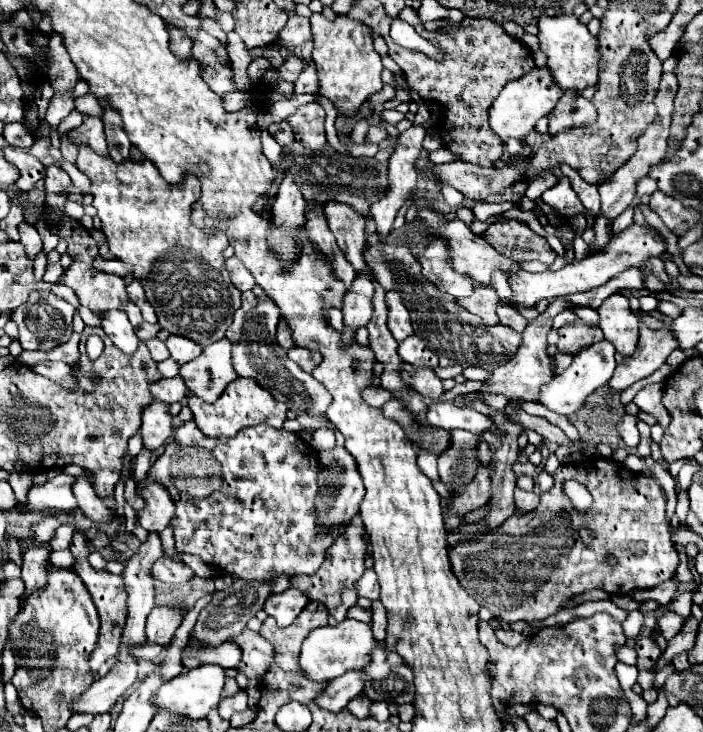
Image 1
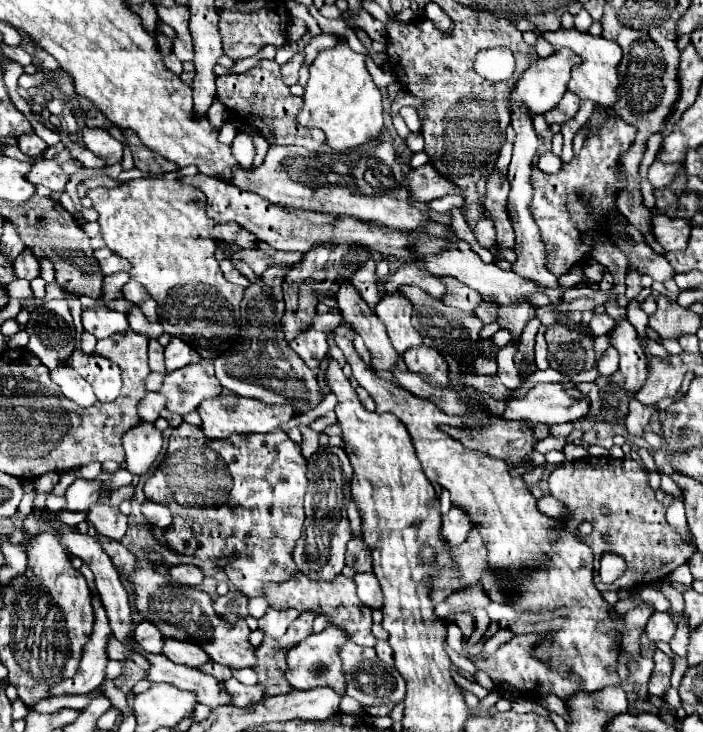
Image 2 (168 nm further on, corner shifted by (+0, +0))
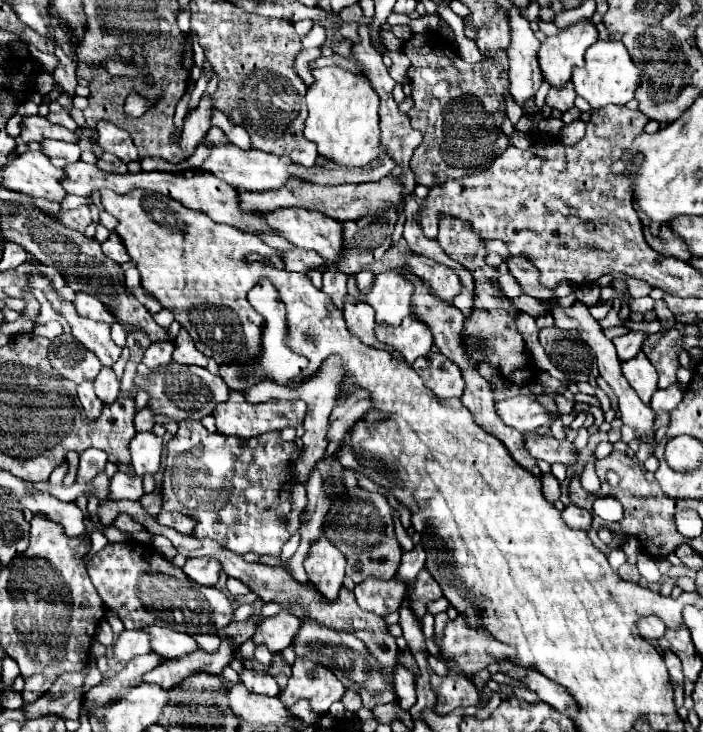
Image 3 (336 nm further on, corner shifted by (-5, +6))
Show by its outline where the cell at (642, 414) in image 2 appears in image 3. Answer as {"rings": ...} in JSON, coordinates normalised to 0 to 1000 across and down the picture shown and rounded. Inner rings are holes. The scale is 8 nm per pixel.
{"rings":[[[962,522],[959,527],[950,527],[947,533],[933,533],[927,541],[927,552],[925,557],[936,566],[936,563],[956,563],[959,555],[964,555],[964,549],[970,549],[973,544],[973,533],[976,527]]]}

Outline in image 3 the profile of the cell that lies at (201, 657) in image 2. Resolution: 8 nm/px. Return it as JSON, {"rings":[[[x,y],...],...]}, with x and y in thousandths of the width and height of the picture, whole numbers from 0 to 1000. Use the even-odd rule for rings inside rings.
{"rings":[[[205,855],[205,861],[213,866],[216,888],[236,899],[256,899],[279,888],[279,877],[270,866],[259,866],[245,858],[230,858],[230,855]]]}

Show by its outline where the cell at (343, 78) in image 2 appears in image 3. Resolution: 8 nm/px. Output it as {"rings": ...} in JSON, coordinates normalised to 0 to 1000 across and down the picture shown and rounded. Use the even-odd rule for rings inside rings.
{"rings":[[[481,90],[450,93],[450,112],[435,126],[438,161],[432,186],[452,199],[452,210],[492,230],[515,230],[535,219],[541,205],[538,142],[541,134],[518,104],[506,104]]]}

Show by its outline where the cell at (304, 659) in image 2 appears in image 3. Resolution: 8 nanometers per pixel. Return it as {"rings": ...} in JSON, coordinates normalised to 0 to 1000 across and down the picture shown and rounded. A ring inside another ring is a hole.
{"rings":[[[424,899],[415,907],[410,937],[398,945],[398,959],[413,967],[432,954],[441,959],[441,967],[450,975],[464,975],[467,967],[486,954],[489,943],[492,940],[486,937],[486,932],[467,913]]]}

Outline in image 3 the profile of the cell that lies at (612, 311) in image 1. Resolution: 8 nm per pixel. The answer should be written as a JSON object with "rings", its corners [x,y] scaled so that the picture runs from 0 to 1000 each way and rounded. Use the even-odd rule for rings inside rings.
{"rings":[[[908,484],[902,492],[890,492],[885,495],[885,508],[890,511],[890,519],[896,522],[896,527],[902,530],[902,536],[910,541],[910,546],[925,555],[925,544],[930,538],[930,533],[936,530],[936,511],[933,503],[925,497],[925,492],[919,489],[919,484]]]}

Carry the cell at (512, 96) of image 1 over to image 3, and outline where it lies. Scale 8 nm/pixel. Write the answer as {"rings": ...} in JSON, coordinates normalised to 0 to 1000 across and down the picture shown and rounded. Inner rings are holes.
{"rings":[[[828,25],[797,41],[797,46],[777,52],[765,68],[771,104],[782,117],[799,120],[817,90],[831,90],[831,71],[851,55],[851,41],[842,25]]]}

